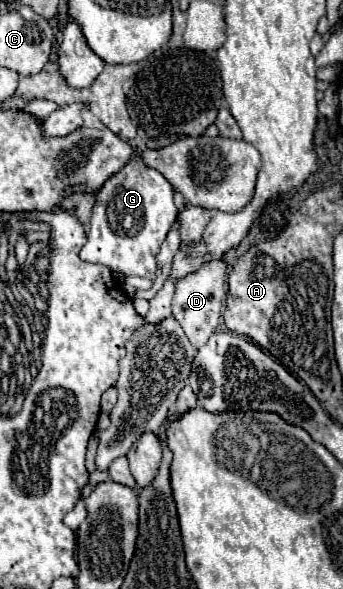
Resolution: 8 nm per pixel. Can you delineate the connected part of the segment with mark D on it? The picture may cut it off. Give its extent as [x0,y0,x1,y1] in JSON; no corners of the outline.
[172,258,228,350]

